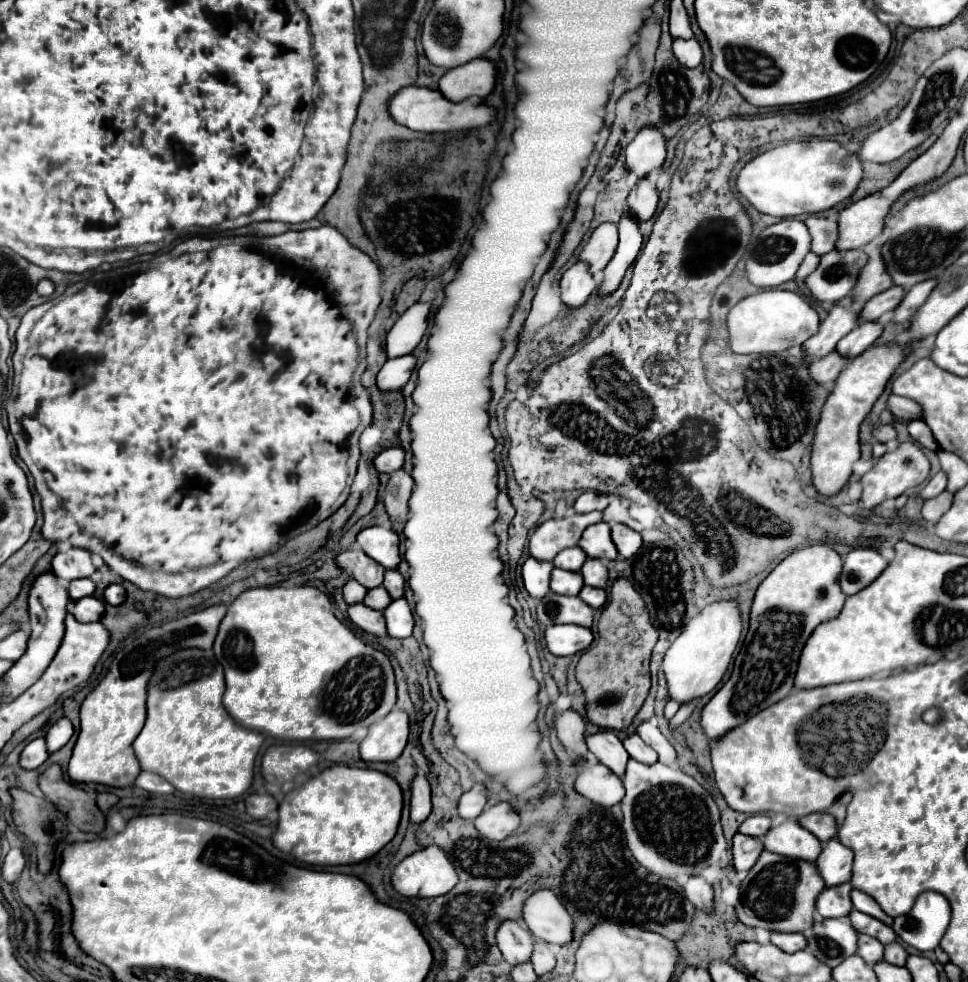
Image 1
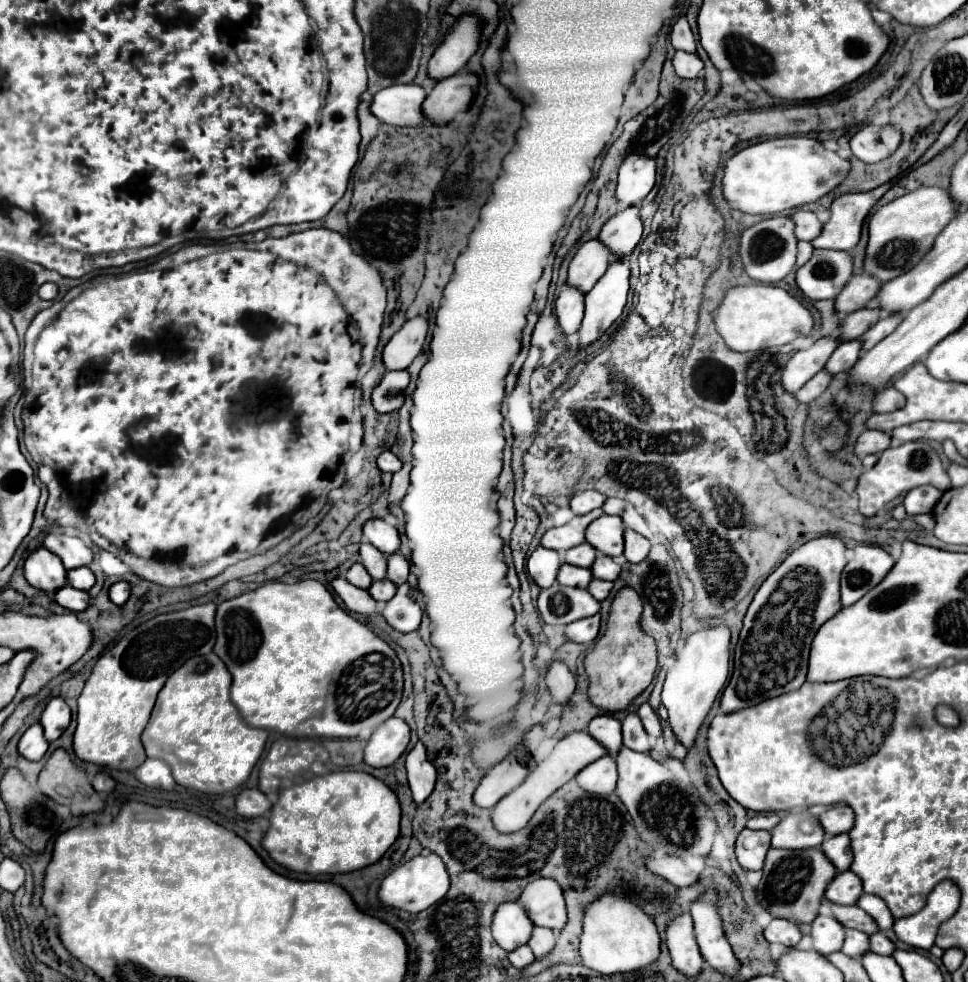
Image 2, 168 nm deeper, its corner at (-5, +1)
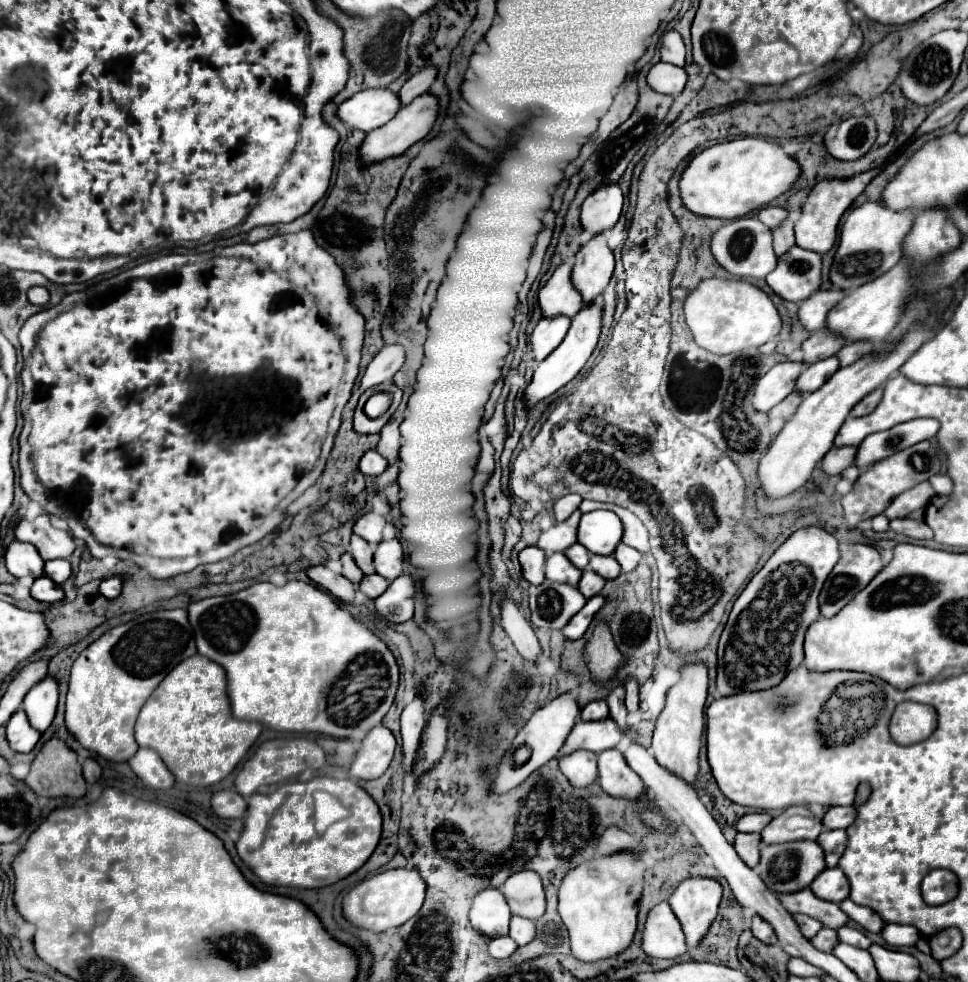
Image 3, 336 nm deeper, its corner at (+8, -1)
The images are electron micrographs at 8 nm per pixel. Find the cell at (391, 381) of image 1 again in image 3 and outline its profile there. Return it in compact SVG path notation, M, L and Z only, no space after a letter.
M374 387L374 389L368 389L368 391L362 393L362 397L360 397L358 405L356 405L356 411L354 411L354 419L352 419L352 427L354 427L356 433L362 433L362 435L380 433L380 429L390 421L392 413L396 411L396 407L398 407L398 403L400 403L398 399L396 399L396 403L392 403L392 407L390 407L382 417L378 417L378 419L368 419L368 417L364 415L364 403L366 403L376 391L386 391L386 389L390 389L390 387Z

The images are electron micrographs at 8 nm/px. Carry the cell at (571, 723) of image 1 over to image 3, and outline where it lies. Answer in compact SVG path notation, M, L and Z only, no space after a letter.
M504 597L500 603L500 611L502 611L502 627L516 645L516 649L520 651L520 655L524 655L524 659L536 661L536 657L540 655L540 645L530 621L524 617L518 603L512 597Z

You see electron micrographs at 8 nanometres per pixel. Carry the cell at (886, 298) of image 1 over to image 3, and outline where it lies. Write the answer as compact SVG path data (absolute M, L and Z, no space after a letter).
M824 329L816 331L812 337L808 337L804 343L802 343L802 361L806 365L812 365L816 361L822 361L822 359L828 359L830 355L836 355L838 349L840 349L840 343L836 343L836 339L828 339L828 335L824 335Z

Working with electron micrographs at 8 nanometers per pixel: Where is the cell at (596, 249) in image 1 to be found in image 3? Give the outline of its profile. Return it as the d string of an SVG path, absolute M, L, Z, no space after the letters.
M568 263L560 265L554 275L546 281L546 285L538 293L538 305L542 309L542 317L552 319L558 315L564 317L574 317L582 303L580 297L576 297L576 291L572 291L570 283L570 273L572 267Z

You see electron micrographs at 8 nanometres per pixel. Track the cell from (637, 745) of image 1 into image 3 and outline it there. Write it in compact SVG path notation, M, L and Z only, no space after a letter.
M616 685L614 689L610 689L606 701L608 701L608 707L610 707L610 715L620 723L620 727L626 729L628 711L626 711L626 705L624 705L624 687Z

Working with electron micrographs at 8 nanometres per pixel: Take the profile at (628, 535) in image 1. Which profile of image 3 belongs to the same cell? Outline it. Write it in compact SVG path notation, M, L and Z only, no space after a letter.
M620 543L620 545L616 547L616 551L614 551L614 557L616 557L616 561L620 563L622 571L628 573L628 571L636 569L636 565L638 565L640 559L642 559L642 553L636 551L636 549L632 549L632 547L628 547L628 545L624 545L624 543Z

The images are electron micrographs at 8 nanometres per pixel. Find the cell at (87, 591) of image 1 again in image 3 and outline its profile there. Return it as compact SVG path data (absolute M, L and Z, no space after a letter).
M52 559L44 563L44 575L50 577L54 583L62 585L70 577L70 563L66 559Z

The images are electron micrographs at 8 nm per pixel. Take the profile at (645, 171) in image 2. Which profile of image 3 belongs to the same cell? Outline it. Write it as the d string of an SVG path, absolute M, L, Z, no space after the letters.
M616 185L614 189L600 189L594 191L584 203L580 213L580 225L590 235L600 235L606 229L614 227L620 213L622 213L622 191Z

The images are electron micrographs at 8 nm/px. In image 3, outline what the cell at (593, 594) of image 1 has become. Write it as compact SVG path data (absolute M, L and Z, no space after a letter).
M586 569L586 571L582 573L582 579L580 579L580 583L578 583L578 589L580 589L580 593L582 593L586 599L590 599L590 597L594 597L594 595L598 595L598 593L602 591L604 583L606 583L606 579L602 579L598 573Z

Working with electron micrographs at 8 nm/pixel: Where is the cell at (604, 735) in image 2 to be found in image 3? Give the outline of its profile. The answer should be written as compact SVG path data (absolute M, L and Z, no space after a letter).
M606 699L590 701L582 709L582 721L588 721L588 719L606 719L606 717L608 717L608 703L606 703Z

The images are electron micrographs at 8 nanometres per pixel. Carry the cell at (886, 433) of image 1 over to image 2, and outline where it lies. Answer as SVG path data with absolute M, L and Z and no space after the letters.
M867 429L867 431L863 431L861 437L857 439L855 453L857 453L859 457L869 455L869 453L881 453L881 451L885 451L889 445L891 445L889 433L883 433L883 431L877 431L877 429Z

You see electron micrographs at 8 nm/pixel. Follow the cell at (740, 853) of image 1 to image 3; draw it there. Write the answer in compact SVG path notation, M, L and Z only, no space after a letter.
M738 833L734 841L736 853L748 867L756 867L756 863L760 861L760 845L760 833Z

